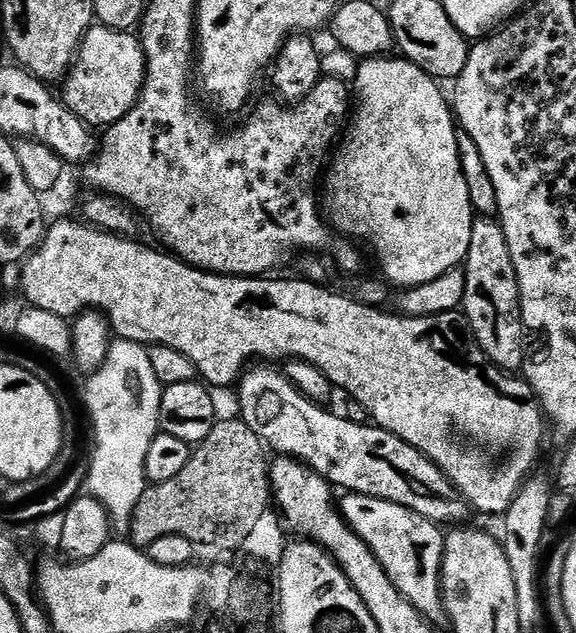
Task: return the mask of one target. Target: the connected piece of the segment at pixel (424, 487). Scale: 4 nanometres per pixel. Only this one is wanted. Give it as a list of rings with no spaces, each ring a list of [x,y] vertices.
[[[267,362],[248,367],[237,381],[238,388],[238,415],[272,453],[275,451],[279,456],[290,456],[292,460],[300,460],[312,472],[325,478],[328,484],[336,489],[343,488],[344,493],[355,492],[358,496],[372,496],[385,502],[400,504],[440,526],[455,526],[466,521],[463,519],[466,518],[467,512],[469,513],[469,505],[453,486],[453,482],[449,482],[447,475],[429,457],[421,454],[417,446],[409,446],[409,442],[397,438],[397,434],[371,422],[358,424],[347,419],[346,415],[339,413],[338,416],[337,413],[330,412],[327,406],[310,400],[305,394],[297,391],[278,367]]]

